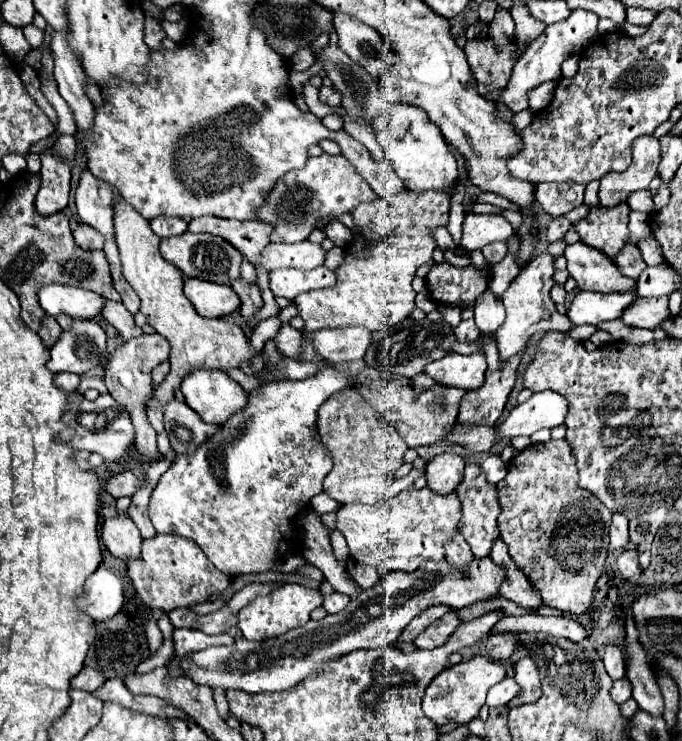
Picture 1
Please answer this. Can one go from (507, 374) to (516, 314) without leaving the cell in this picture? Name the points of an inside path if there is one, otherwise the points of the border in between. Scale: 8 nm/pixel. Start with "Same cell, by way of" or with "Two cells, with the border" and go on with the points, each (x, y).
Two cells, with the border (494, 333), (500, 357), (504, 361), (511, 358), (511, 356), (516, 356), (525, 349)

